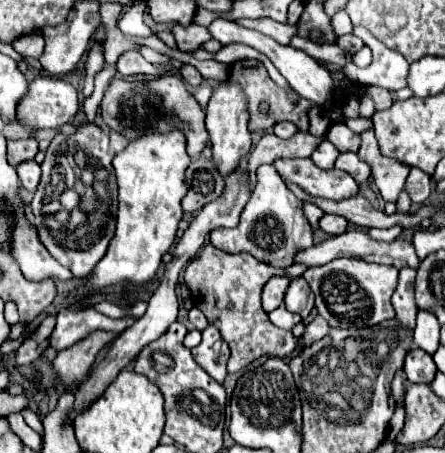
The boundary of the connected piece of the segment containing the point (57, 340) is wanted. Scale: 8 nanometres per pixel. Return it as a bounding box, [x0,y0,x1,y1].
[49,308,133,350]

